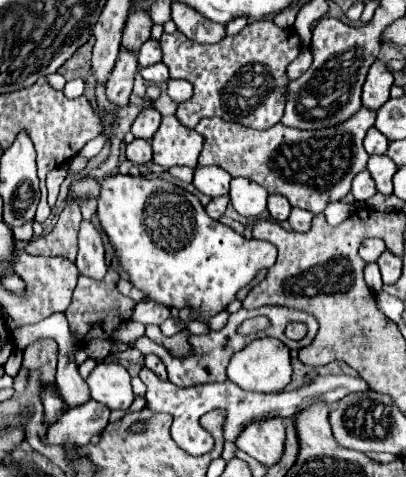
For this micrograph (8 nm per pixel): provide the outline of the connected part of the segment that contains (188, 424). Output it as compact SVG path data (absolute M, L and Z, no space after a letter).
M148 368L140 370L140 380L146 384L146 406L150 410L156 410L156 412L168 412L174 418L172 428L170 428L172 440L176 440L178 448L182 448L184 452L188 452L192 456L202 456L202 454L210 452L212 446L214 446L214 438L198 422L198 418L208 410L214 410L214 408L224 408L226 410L224 438L234 442L236 436L240 434L240 430L252 420L260 420L260 418L266 418L266 416L290 418L298 410L306 408L308 404L312 404L316 400L326 400L328 404L334 404L350 392L368 390L368 384L362 378L352 378L352 376L344 376L344 374L340 374L340 376L318 376L308 386L302 386L302 388L292 390L292 392L284 390L282 394L278 394L278 392L276 394L246 392L246 390L238 388L236 384L232 384L230 380L224 380L220 384L196 384L196 388L176 388L176 384L172 384L170 380L160 380Z

